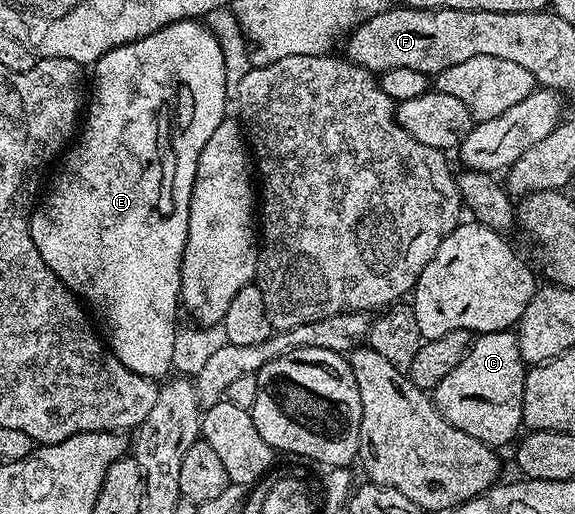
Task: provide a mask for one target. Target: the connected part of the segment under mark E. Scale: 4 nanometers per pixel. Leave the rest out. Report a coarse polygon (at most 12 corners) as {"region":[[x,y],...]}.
{"region":[[177,20],[96,60],[34,207],[43,262],[165,378],[223,50]]}

